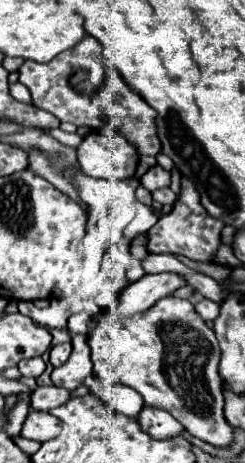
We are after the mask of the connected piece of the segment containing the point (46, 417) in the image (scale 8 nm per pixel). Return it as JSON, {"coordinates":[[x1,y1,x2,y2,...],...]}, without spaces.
{"coordinates":[[30,410,20,434,22,434,24,438,30,438,30,440,46,442,46,440,58,436,60,432,62,432,62,422,56,420,56,416,52,416,50,412]]}

